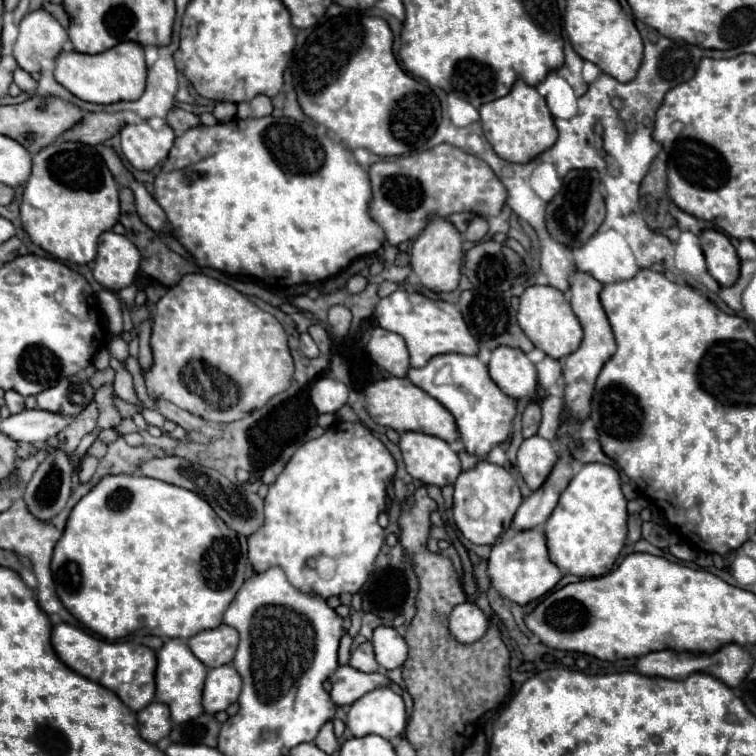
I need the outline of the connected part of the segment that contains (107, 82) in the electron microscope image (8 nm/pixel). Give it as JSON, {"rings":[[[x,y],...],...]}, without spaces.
{"rings":[[[121,42],[101,54],[77,54],[63,52],[57,58],[55,78],[71,94],[93,104],[113,104],[121,100],[137,100],[145,92],[145,50],[137,42]]]}

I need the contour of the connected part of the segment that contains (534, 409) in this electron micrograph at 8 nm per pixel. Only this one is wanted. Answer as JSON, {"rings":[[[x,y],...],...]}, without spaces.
{"rings":[[[531,402],[523,412],[523,436],[525,438],[535,436],[539,422],[541,422],[541,408],[537,402]]]}

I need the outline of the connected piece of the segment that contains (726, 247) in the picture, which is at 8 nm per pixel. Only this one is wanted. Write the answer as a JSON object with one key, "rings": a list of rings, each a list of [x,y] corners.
{"rings":[[[703,230],[699,234],[699,244],[709,268],[709,274],[721,286],[733,286],[739,274],[739,256],[723,232]]]}

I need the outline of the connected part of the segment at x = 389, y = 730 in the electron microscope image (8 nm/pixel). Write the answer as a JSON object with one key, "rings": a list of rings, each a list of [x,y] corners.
{"rings":[[[389,686],[375,688],[351,704],[347,714],[347,730],[351,736],[379,734],[387,740],[405,732],[407,710],[403,698]]]}

